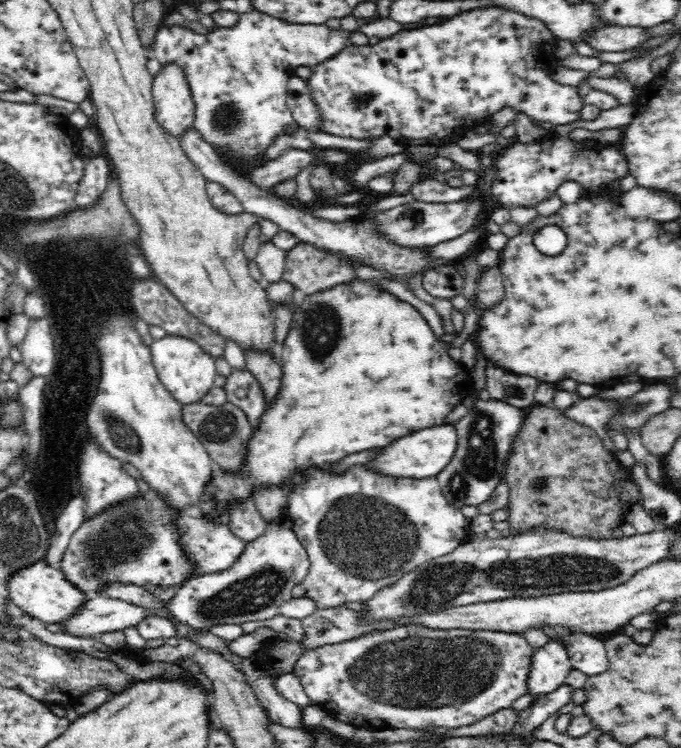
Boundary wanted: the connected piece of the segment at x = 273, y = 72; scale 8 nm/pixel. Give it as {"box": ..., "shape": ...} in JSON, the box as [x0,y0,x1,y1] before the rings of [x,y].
{"box":[149,9,350,175],"shape":[[[254,9],[240,15],[232,28],[219,27],[209,33],[196,33],[185,24],[162,26],[156,34],[156,42],[149,56],[158,60],[162,67],[178,65],[184,71],[184,79],[190,87],[194,101],[192,128],[210,143],[226,162],[242,175],[250,174],[265,162],[266,149],[280,136],[295,133],[295,122],[286,104],[289,78],[300,66],[313,69],[321,62],[334,58],[347,47],[350,33],[331,30],[325,24],[290,24]]]}

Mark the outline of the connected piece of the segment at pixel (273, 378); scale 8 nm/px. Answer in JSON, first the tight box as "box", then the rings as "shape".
{"box":[245,351,282,410],"shape":[[[248,351],[245,354],[247,369],[258,380],[263,396],[266,399],[267,410],[278,399],[278,392],[282,388],[282,367],[280,361],[272,355]]]}

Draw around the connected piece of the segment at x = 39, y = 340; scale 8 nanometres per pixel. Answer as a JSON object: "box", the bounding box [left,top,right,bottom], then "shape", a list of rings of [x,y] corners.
{"box":[19,318,56,379],"shape":[[[46,318],[31,319],[26,336],[19,347],[22,361],[34,377],[45,379],[52,374],[56,355],[50,322]]]}

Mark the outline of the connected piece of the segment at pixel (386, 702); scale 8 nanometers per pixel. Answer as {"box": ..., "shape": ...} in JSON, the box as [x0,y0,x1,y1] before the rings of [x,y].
{"box":[293,624,534,731],"shape":[[[402,624],[394,628],[384,628],[366,632],[362,636],[356,636],[352,640],[344,640],[338,644],[322,645],[318,648],[307,649],[299,658],[293,673],[301,680],[306,694],[328,714],[341,721],[354,724],[356,728],[367,728],[375,731],[378,728],[412,728],[412,730],[428,730],[429,728],[456,728],[462,725],[471,725],[490,714],[503,708],[510,708],[514,700],[527,693],[526,680],[530,672],[531,657],[534,654],[532,645],[524,638],[524,635],[509,632],[496,632],[493,630],[464,630],[452,628],[450,630],[438,630],[428,628],[423,624]]]}

